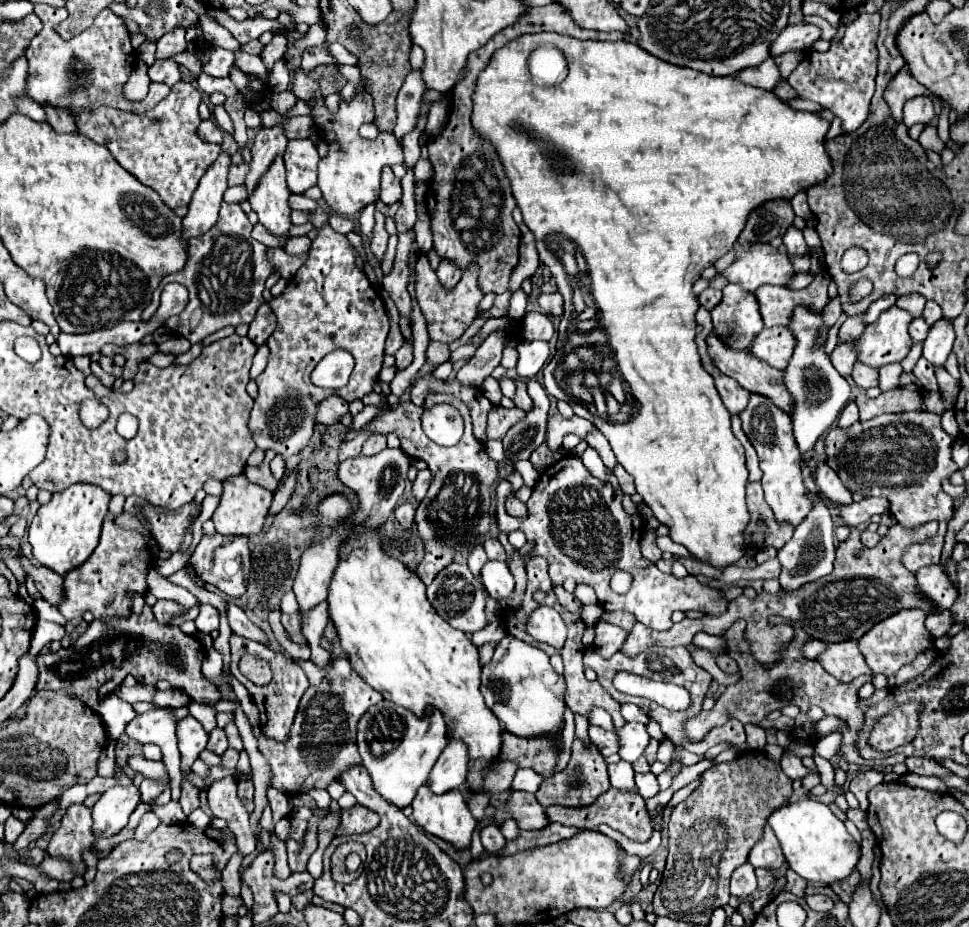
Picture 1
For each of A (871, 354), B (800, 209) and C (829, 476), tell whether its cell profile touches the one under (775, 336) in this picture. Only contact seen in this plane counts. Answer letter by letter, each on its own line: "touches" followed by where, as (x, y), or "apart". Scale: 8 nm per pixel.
A: apart
B: apart
C: apart

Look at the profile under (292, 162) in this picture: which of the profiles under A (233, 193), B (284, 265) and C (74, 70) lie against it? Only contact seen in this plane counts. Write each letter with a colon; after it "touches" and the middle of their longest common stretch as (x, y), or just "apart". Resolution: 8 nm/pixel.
A: apart
B: apart
C: apart

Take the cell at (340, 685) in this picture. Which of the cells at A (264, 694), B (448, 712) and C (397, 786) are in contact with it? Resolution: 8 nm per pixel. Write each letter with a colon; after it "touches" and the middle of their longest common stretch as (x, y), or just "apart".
A: touches (290, 727)
B: touches (362, 677)
C: touches (356, 729)

